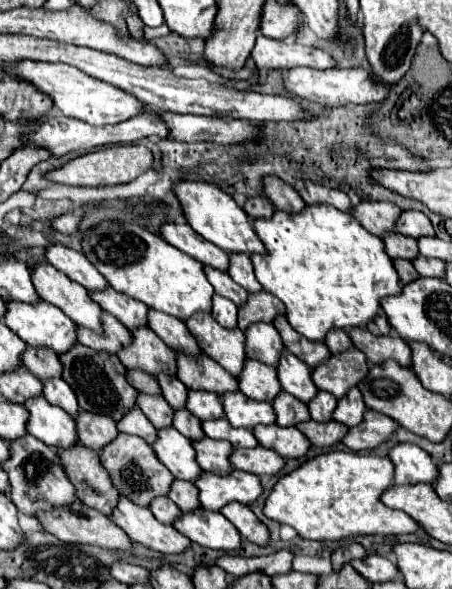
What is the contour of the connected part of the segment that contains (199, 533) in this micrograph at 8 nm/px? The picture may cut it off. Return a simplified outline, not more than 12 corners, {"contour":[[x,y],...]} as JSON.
{"contour":[[182,512],[172,526],[192,542],[226,552],[238,530],[220,512]]}

